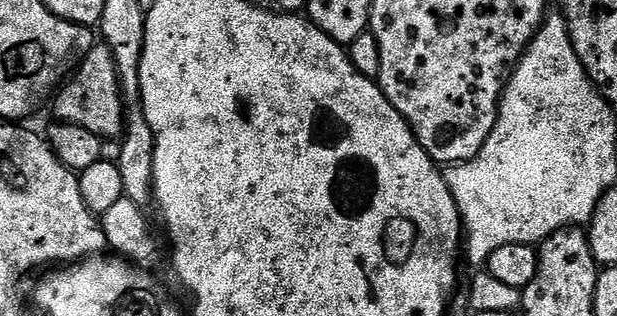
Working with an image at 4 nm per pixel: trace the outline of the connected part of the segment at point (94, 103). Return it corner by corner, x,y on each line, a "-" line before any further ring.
96,42
69,79
61,85
60,91
53,97
52,105
54,104
54,112
61,123
84,126
84,130
92,130
92,134
103,138
117,137
124,128
121,91
112,50
105,42

